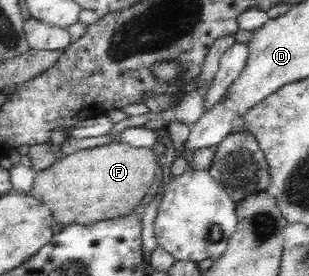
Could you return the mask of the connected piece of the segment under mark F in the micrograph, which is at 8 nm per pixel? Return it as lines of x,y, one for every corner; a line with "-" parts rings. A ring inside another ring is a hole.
123,142
82,149
60,157
49,169
37,173
31,195
49,206
56,225
55,233
69,224
91,224
120,218
133,211
151,189
159,157
152,150

